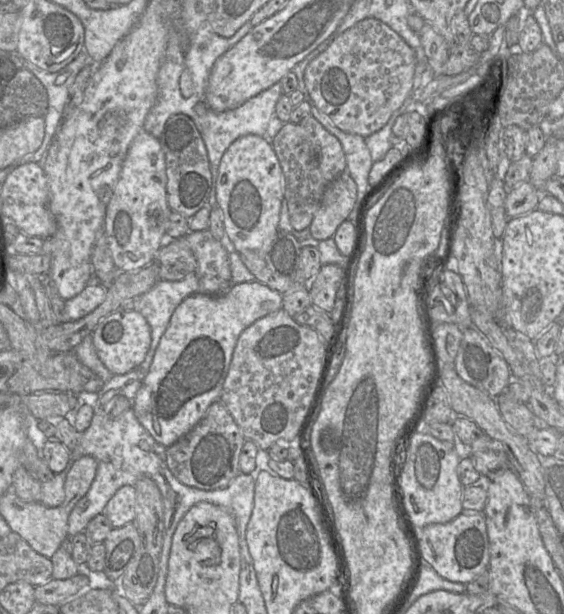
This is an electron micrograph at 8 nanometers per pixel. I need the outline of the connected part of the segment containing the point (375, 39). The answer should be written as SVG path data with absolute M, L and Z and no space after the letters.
M367 18L344 31L308 64L304 82L316 107L326 114L337 128L366 138L382 129L391 115L402 106L411 93L415 68L415 52L403 38L385 23Z

